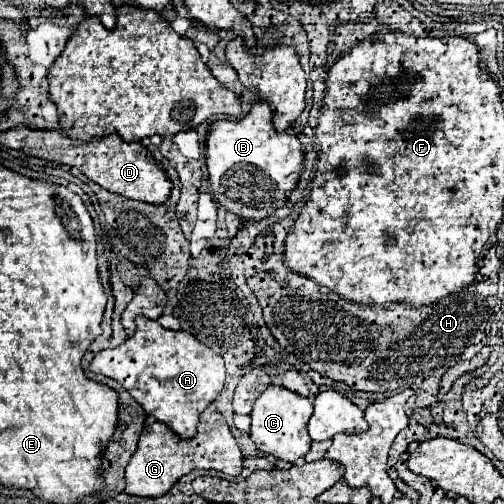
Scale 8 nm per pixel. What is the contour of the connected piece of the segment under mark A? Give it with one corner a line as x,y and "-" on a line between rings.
145,316
135,318
137,330
131,338
127,338
121,346
111,350
101,350
91,360
91,372
109,376
123,384
123,388
143,406
143,410
153,416
157,422
167,424
181,438
193,438
197,434
197,422
201,412
217,398
225,382
225,364
223,358
211,352
205,344
201,344
193,334
183,330
165,330
157,320
149,320

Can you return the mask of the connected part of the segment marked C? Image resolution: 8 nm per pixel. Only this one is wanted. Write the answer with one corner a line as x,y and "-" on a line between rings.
269,386
257,400
251,412
251,430
249,436
255,446
265,452
273,454
275,458
295,462
297,458
305,458
311,448
311,438
307,434
307,420
313,414
311,398
305,398
297,392
291,392
283,386

